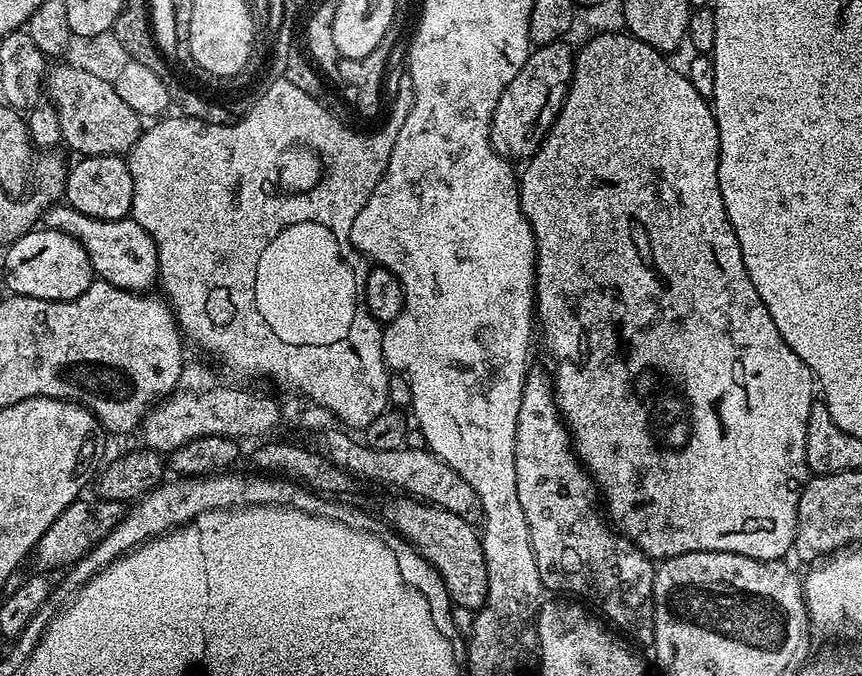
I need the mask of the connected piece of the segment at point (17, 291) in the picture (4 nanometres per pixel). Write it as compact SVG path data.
M41 227L25 232L7 245L4 268L8 271L8 292L17 296L33 296L43 300L73 300L90 287L94 279L92 263L83 244L57 232L55 228Z

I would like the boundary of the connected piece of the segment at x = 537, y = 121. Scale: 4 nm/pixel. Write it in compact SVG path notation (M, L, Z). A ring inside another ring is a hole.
M564 42L541 44L529 51L528 61L514 82L506 86L502 98L498 98L498 106L492 115L492 149L498 155L505 158L531 157L556 121L557 114L564 106L564 99L568 97L568 88L572 85L574 52L566 45Z

